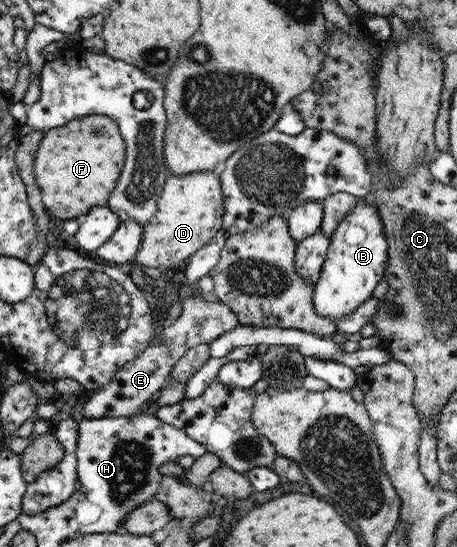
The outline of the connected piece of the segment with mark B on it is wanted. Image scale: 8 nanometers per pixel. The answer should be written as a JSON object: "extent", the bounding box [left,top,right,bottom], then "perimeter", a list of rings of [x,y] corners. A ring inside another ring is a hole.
{"extent":[312,198,388,323],"perimeter":[[[358,198],[356,206],[346,214],[332,234],[320,277],[314,285],[312,302],[315,311],[335,323],[372,297],[372,292],[385,277],[388,242],[378,208],[368,198]]]}

